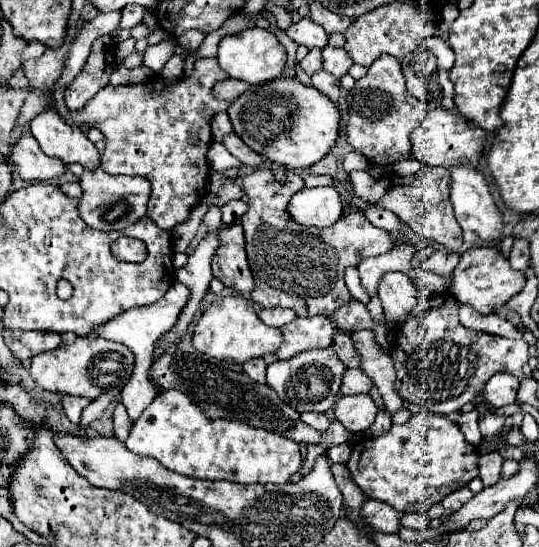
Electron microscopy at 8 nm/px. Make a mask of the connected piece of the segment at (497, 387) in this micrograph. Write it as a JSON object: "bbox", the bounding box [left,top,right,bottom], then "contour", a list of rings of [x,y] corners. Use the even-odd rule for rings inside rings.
{"bbox":[476,373,520,413],"contour":[[[498,373],[492,375],[484,389],[482,389],[482,401],[476,403],[476,411],[478,413],[486,413],[488,409],[500,409],[504,405],[510,405],[516,401],[516,391],[518,391],[520,381],[514,379],[512,375],[506,373]]]}

